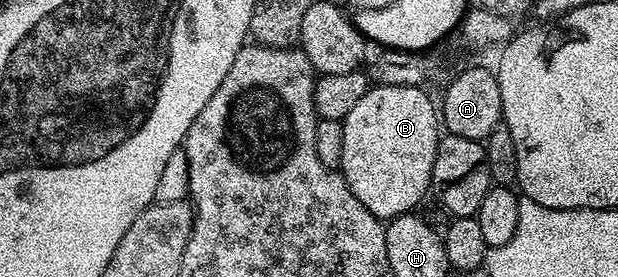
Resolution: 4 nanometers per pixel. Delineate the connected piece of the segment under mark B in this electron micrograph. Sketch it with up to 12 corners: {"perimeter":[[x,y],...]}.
{"perimeter":[[374,85],[340,168],[377,219],[430,191],[440,138],[419,87]]}

